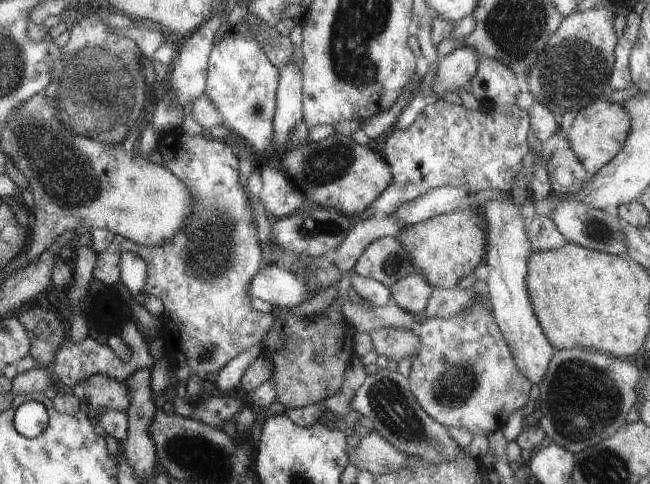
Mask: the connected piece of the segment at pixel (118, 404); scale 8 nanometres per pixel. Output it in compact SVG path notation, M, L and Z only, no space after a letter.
M101 373L92 374L71 387L73 396L84 403L94 424L99 424L100 416L110 410L124 411L129 397L123 381L112 379Z

